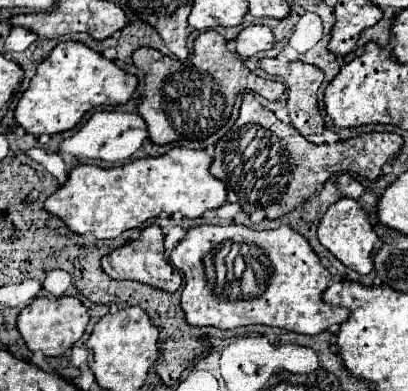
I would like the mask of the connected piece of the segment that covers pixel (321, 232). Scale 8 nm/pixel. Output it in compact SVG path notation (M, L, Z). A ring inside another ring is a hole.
M341 198L325 212L319 222L317 238L337 260L341 260L345 266L353 268L359 274L369 274L373 270L373 258L377 254L377 248L381 248L381 240L375 234L367 212L353 198Z

